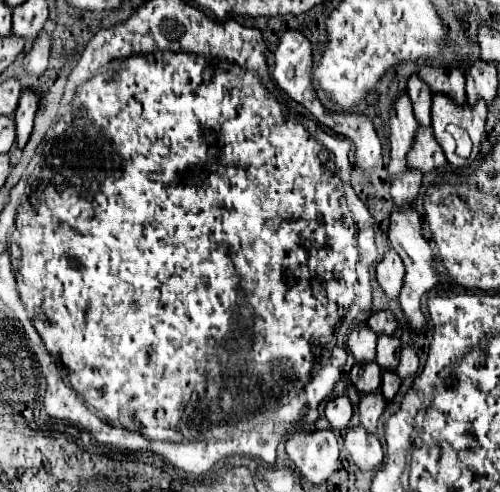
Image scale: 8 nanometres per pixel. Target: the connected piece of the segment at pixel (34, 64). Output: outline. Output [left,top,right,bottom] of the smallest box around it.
[24,31,50,77]

